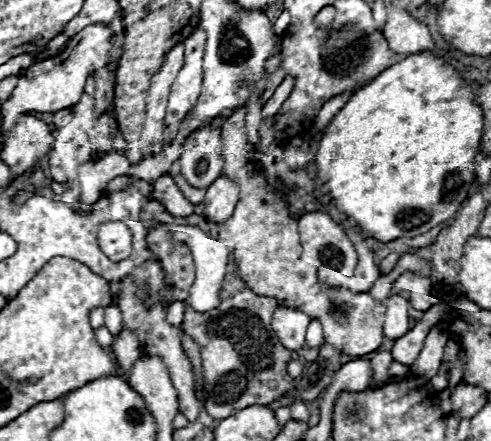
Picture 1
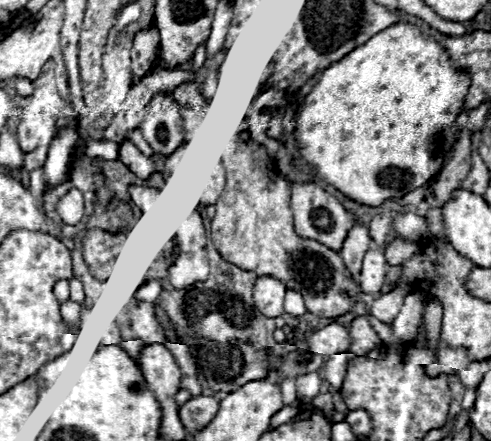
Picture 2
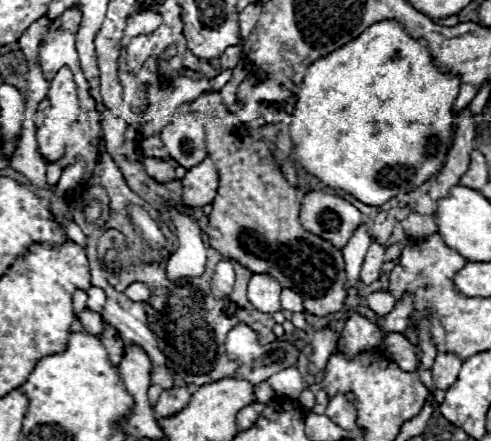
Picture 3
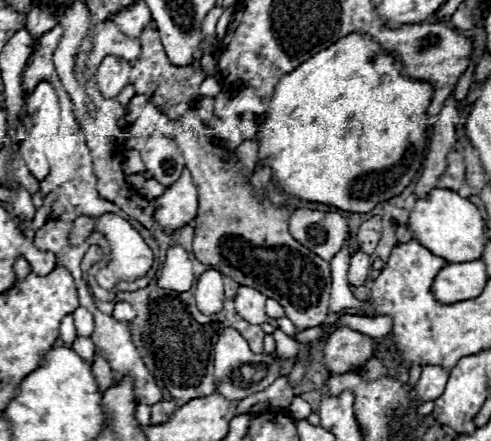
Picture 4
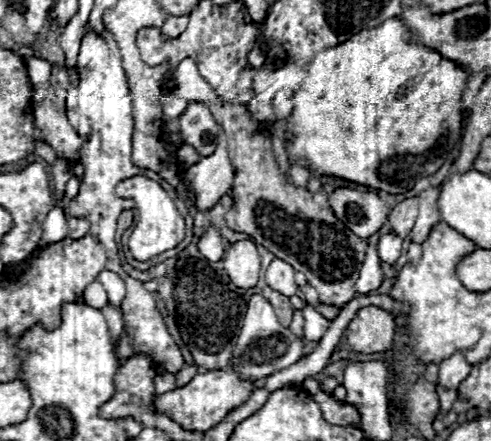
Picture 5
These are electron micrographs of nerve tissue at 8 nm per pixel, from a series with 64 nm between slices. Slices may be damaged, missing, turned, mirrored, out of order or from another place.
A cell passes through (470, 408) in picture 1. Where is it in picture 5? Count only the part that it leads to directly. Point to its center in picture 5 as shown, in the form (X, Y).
(454, 370)

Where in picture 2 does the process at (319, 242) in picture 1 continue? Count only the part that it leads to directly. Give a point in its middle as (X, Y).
(315, 214)

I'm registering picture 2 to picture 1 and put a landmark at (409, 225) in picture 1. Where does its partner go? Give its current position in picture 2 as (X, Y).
(395, 183)

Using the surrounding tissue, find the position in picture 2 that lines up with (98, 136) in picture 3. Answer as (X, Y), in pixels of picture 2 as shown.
(77, 130)

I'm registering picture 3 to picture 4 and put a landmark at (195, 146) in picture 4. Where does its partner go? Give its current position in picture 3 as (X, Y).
(214, 133)

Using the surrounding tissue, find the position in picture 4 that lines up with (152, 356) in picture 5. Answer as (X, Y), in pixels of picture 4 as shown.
(126, 392)

